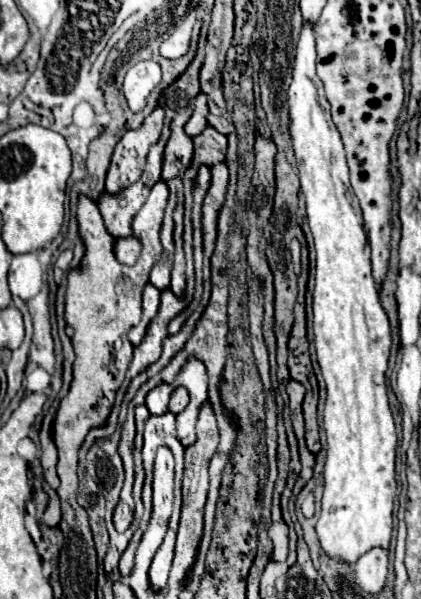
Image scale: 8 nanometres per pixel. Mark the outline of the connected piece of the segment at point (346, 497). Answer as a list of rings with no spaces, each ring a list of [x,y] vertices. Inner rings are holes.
[[[312,21],[302,23],[286,103],[300,187],[306,199],[306,217],[316,245],[316,289],[312,301],[314,345],[328,387],[324,409],[328,455],[316,533],[322,549],[330,557],[354,563],[376,545],[388,547],[392,533],[392,505],[396,495],[394,459],[398,443],[386,393],[392,333],[372,281],[368,235],[358,197],[350,185],[344,143],[332,121],[324,85],[316,75],[312,29]]]

